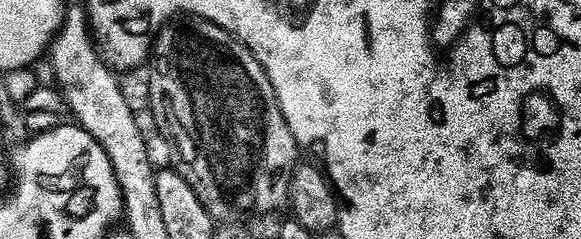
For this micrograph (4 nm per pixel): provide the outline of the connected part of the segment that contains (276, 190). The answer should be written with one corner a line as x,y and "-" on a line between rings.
195,16
177,17
156,31
150,46
151,62
152,71
148,74
148,106
152,109
152,118
156,121
157,128
164,133
165,140
172,142
172,150
176,153
174,169
184,177
186,184
190,184
190,188
194,188
194,196
202,200
208,215
217,223
239,223
253,212
279,211
281,209
279,206
288,202
288,182
292,179
292,172
298,165
298,159
296,159
298,147
284,119
284,111
280,109
278,100
274,96
274,86
270,84
262,64
258,64
255,56
235,36
228,34
221,26
215,26
205,18

